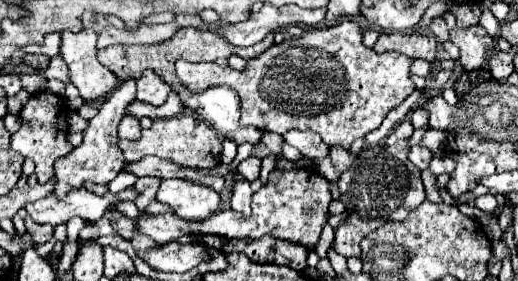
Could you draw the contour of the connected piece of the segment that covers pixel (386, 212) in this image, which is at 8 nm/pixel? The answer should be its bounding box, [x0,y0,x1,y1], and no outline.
[334,140,426,258]

